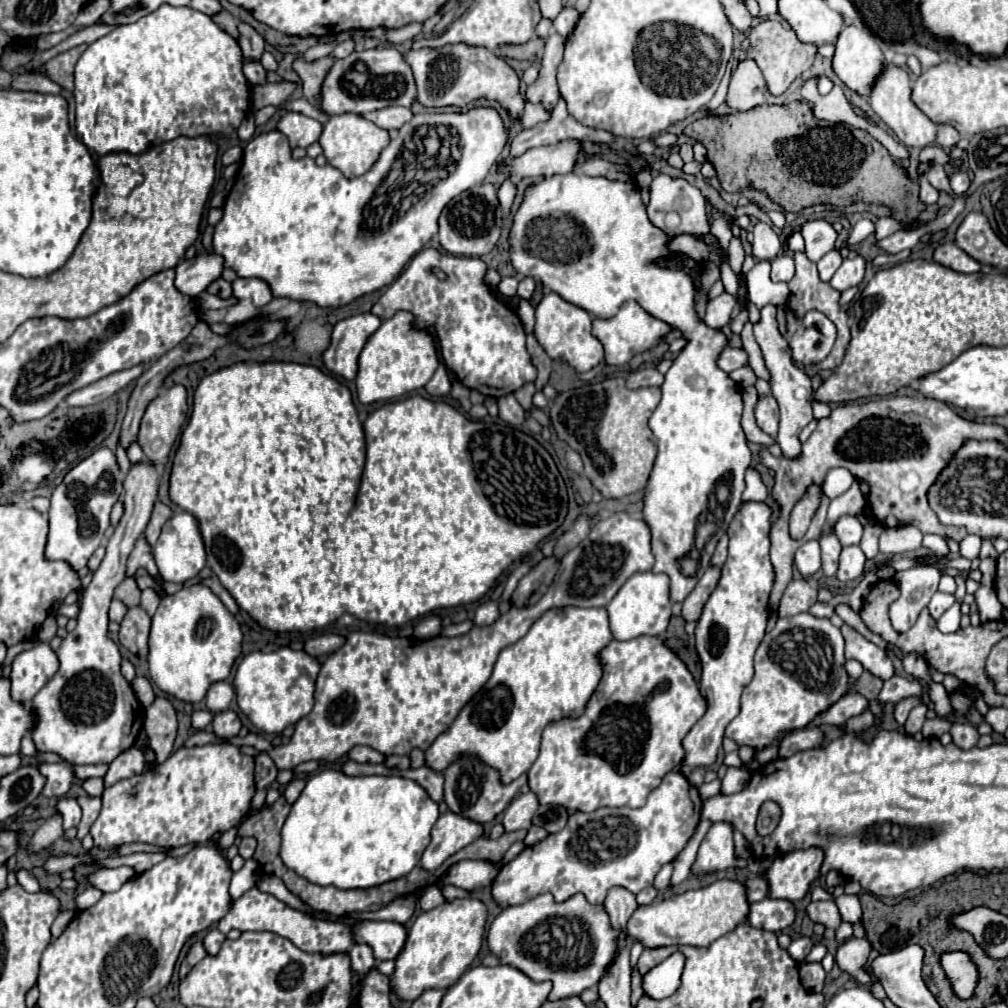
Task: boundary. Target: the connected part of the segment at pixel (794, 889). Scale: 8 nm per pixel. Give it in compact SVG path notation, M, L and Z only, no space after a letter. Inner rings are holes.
M815 846L775 858L765 872L771 886L769 896L785 898L791 902L805 898L821 874L823 860L825 860L825 852Z

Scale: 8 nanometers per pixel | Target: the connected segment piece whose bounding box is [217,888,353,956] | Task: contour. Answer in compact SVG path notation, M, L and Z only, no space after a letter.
M257 888L247 890L233 904L233 908L227 912L227 916L223 916L219 920L217 928L223 934L227 934L231 928L237 928L241 932L245 932L245 930L267 930L267 932L275 932L275 934L279 934L283 938L289 938L297 948L301 948L305 952L311 952L311 954L323 954L323 956L345 954L349 950L349 946L353 944L353 934L351 934L351 930L349 930L347 924L313 920L313 918L305 916L303 912L289 908L287 904L283 904L281 900L277 900L273 894L259 892Z

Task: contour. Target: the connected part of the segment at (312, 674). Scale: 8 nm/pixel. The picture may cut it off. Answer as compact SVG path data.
M280 648L272 652L251 652L243 658L235 674L237 704L247 718L269 734L281 734L287 726L305 718L315 704L315 680L321 670L317 658L305 650Z

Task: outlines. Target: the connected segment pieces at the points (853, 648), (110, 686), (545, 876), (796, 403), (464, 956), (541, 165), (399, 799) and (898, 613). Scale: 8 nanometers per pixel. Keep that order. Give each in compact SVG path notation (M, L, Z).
M847 624L841 626L841 632L845 638L845 658L859 660L865 666L865 670L869 670L871 674L875 674L883 680L893 676L891 658L887 656L887 652L883 648L869 642L865 636L861 636L855 628L851 628Z
M151 462L131 464L125 476L125 514L107 542L107 554L97 568L93 580L85 588L77 628L61 642L59 672L39 690L31 706L37 710L37 730L31 738L39 752L55 752L69 764L111 764L119 752L125 752L137 740L143 728L145 708L133 694L131 684L121 674L119 646L107 638L107 612L113 590L125 578L127 556L133 550L137 534L141 534L151 518L157 500L159 472Z
M669 772L661 786L657 786L643 808L599 808L591 814L575 812L569 816L567 826L557 832L549 834L545 840L527 846L517 858L513 858L509 864L501 866L497 878L493 880L493 898L501 908L525 904L527 900L535 898L537 894L551 892L555 902L565 902L575 894L583 894L591 904L603 904L607 898L607 892L615 886L627 888L629 892L637 894L643 888L653 884L655 874L659 868L675 858L687 844L687 840L693 836L701 814L701 798L695 786L687 782L687 778L681 772Z
M767 304L761 308L761 318L759 322L753 324L753 334L755 334L755 340L763 352L763 360L765 360L765 366L769 370L769 386L771 386L771 394L777 398L777 404L779 404L779 410L781 410L781 420L779 420L779 434L777 434L777 442L783 450L783 456L787 458L795 458L801 450L801 444L799 444L799 432L813 420L813 412L811 412L811 394L813 394L813 386L811 386L811 380L809 376L799 370L793 360L791 360L791 354L789 354L789 344L785 340L785 336L779 332L779 326L777 326L777 306L773 304Z
M455 898L417 916L405 950L395 960L391 986L401 1000L415 1000L427 988L449 988L477 958L487 922L487 906L477 898Z
M561 140L553 146L539 146L527 150L521 158L505 160L501 170L509 176L555 176L555 174L569 174L575 170L575 164L583 152L579 140Z
M325 770L325 772L319 772L313 778L309 778L299 800L291 806L291 812L289 812L289 816L283 824L283 832L281 832L281 860L285 862L287 868L295 870L303 878L307 878L309 882L319 884L319 886L331 886L333 884L335 888L341 888L341 890L371 888L371 886L389 882L393 878L401 878L405 874L409 874L415 864L419 864L421 854L425 852L425 848L431 842L431 828L437 822L437 818L439 818L439 804L433 802L429 798L429 794L411 778L403 778L403 776L357 776L357 778L351 778L351 776L345 776L339 770Z
M919 566L911 570L897 572L893 580L899 584L901 596L893 602L889 616L897 632L905 632L917 620L917 614L929 604L931 596L937 592L941 572L933 566Z

